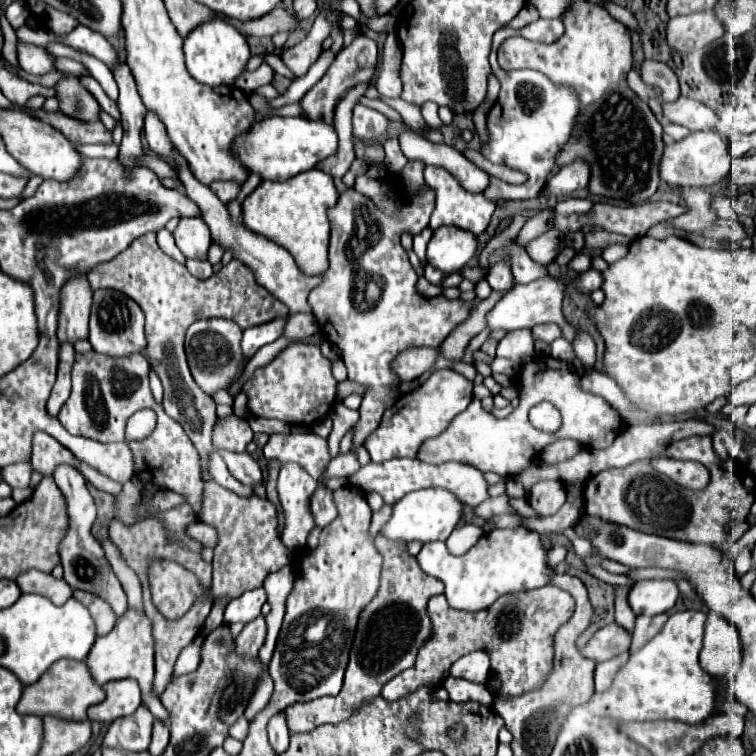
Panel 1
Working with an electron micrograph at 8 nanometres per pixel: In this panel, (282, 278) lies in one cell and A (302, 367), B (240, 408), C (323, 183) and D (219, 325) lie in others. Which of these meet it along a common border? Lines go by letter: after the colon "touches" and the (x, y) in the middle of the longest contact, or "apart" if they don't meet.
A: apart
B: apart
C: touches (283, 248)
D: apart

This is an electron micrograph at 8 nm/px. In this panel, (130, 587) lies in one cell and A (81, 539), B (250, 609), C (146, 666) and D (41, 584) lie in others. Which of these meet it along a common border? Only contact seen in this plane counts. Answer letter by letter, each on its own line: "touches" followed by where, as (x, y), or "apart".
A: touches (114, 572)
B: apart
C: touches (134, 608)
D: apart

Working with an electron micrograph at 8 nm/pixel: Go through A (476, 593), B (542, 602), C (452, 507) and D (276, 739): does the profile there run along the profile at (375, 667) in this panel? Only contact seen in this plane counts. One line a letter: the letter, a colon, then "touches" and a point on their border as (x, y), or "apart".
A: touches (430, 574)
B: touches (420, 646)
C: touches (391, 540)
D: touches (286, 722)

